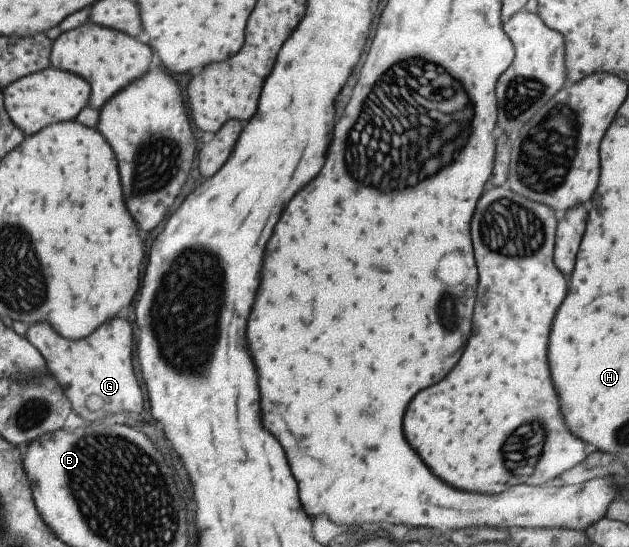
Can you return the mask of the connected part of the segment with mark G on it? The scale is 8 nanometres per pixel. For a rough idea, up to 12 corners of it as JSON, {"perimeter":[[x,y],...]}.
{"perimeter":[[115,317],[83,341],[45,323],[22,336],[86,423],[141,413],[133,329]]}

